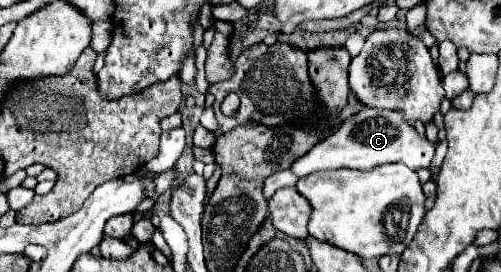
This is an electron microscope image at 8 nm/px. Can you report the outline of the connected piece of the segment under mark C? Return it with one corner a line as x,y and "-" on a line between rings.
364,107
360,113
346,119
338,131
334,131
324,141
316,143
306,155
292,163
292,173
296,177
306,177
314,171
324,169
372,169
384,163
404,163
410,169
428,167
434,157
436,145
428,141
424,135
418,135
416,129
404,119
402,111
388,111
388,109
368,109

